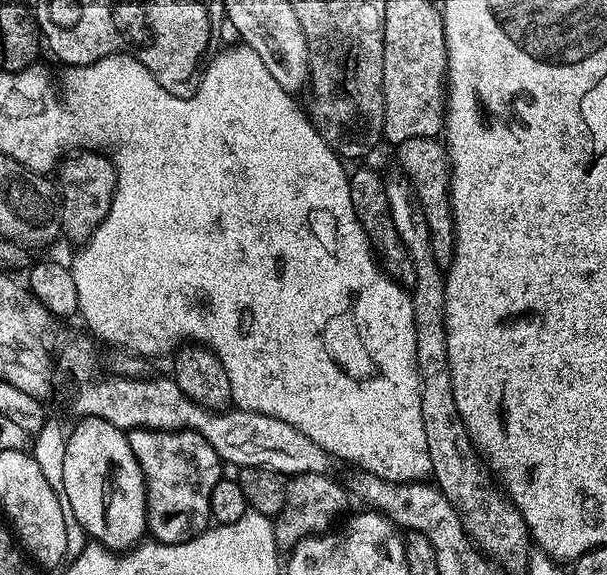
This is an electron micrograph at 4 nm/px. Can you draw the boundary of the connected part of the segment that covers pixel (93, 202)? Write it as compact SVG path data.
M75 150L59 164L57 180L57 219L62 235L71 240L86 241L95 232L95 227L109 212L117 186L114 163L95 150Z

